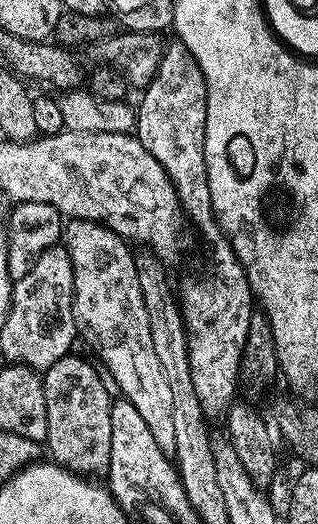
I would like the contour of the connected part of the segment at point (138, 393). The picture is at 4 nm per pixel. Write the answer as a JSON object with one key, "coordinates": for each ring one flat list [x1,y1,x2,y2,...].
{"coordinates":[[71,219,65,225,65,246,68,257,72,261,75,284,75,294,72,299,73,315,82,336,87,336,95,344,95,349,103,360,102,368,113,373,122,400,133,403,133,407,137,407,137,412,145,422,145,427,149,427,157,447,161,447,163,453,174,454,177,442,173,424,173,395,169,382,165,380,165,371,161,371,157,351,153,351,153,334,149,332,149,311,145,311,141,283,137,283,135,258,132,250,127,250,130,249,128,242,97,221]]}

